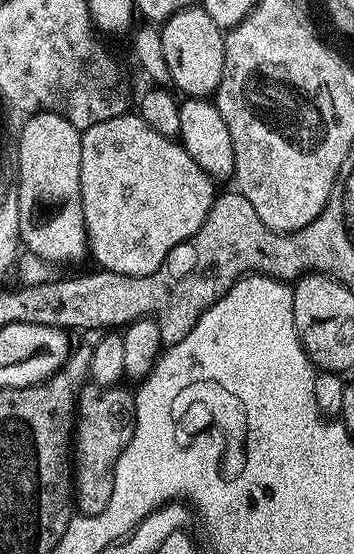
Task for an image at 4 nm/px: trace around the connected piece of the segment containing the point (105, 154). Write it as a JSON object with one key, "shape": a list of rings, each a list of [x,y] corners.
{"shape":[[[138,113],[118,115],[109,121],[97,121],[97,125],[89,125],[89,129],[81,132],[81,181],[79,188],[81,189],[81,209],[83,210],[85,233],[87,234],[87,249],[90,258],[92,260],[95,258],[99,262],[96,264],[102,270],[121,273],[122,275],[148,275],[153,273],[153,269],[157,269],[161,265],[161,261],[165,261],[165,257],[173,248],[181,245],[181,241],[193,237],[193,233],[197,233],[197,229],[201,229],[201,225],[207,220],[207,214],[217,194],[215,187],[217,187],[216,180],[200,169],[197,161],[193,161],[193,157],[189,157],[189,153],[183,148],[182,143],[174,138],[157,133],[157,129],[145,125],[145,121]]]}

